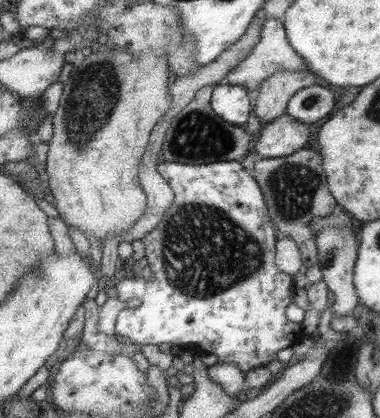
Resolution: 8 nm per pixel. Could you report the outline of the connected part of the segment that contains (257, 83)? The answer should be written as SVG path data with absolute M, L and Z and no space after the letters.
M266 19L261 26L261 40L255 44L255 48L249 52L247 58L241 61L226 77L223 77L224 83L241 85L253 90L260 88L263 80L269 78L273 73L285 69L289 71L301 71L305 68L305 62L301 56L293 50L289 44L287 32L285 32L284 21L281 19Z

